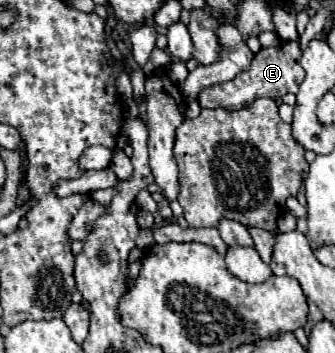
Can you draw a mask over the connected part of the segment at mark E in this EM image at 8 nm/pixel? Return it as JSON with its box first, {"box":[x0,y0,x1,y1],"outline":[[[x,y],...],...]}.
{"box":[198,38,304,110],"outline":[[[300,38],[282,42],[280,46],[270,46],[270,48],[260,48],[260,52],[254,56],[250,70],[240,72],[234,80],[214,84],[204,88],[198,96],[200,108],[224,108],[224,110],[240,110],[248,104],[252,104],[256,98],[272,98],[280,100],[284,94],[298,92],[300,82],[304,80],[304,68],[300,66],[302,50],[300,50]]]}

